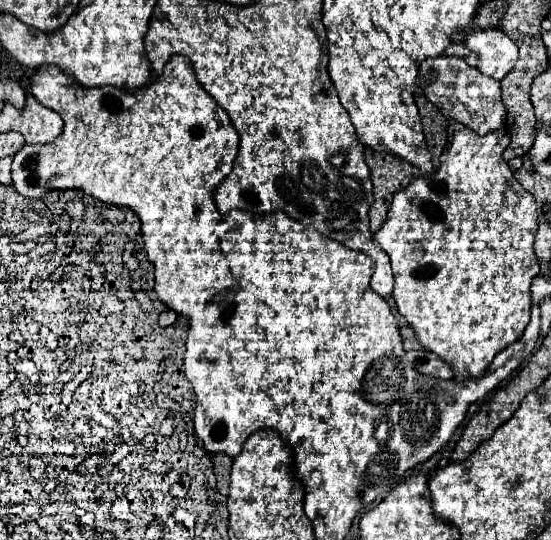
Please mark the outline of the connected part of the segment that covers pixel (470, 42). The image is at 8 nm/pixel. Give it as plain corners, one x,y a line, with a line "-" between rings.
501,29
471,31
465,45
479,57
477,69
497,81
501,81
507,73
513,71
519,57
517,45

